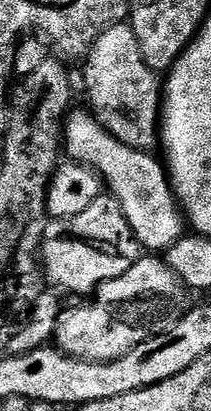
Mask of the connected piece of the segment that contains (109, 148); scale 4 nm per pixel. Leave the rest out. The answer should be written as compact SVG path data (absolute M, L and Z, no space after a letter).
M72 110L66 116L65 122L61 127L61 143L65 148L65 155L70 162L82 163L84 167L90 169L101 180L102 186L109 190L110 198L114 199L115 204L121 209L121 213L135 239L139 242L140 248L147 253L159 251L166 253L167 250L178 239L184 238L185 219L181 214L181 208L175 201L175 194L169 186L168 178L165 176L164 166L154 159L154 154L146 151L137 151L132 147L114 139L102 125L95 120L90 110L83 111Z

